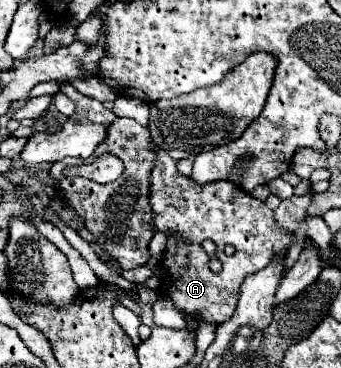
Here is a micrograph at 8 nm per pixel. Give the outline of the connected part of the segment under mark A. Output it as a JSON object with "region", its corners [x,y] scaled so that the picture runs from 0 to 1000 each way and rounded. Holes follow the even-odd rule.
{"region":[[[455,405],[460,443],[449,459],[443,503],[443,563],[449,563],[449,617],[455,628],[525,633],[554,649],[554,660],[519,660],[501,649],[484,677],[484,704],[472,720],[472,802],[490,802],[513,840],[543,856],[572,856],[578,867],[613,878],[660,878],[701,807],[701,780],[713,758],[783,720],[795,693],[824,688],[859,655],[859,639],[830,633],[801,595],[801,573],[730,524],[713,530],[689,492],[642,492],[601,503],[601,514],[572,514],[554,481],[537,481],[513,459],[513,438],[490,427],[472,405]],[[619,649],[630,660],[630,698],[648,709],[648,736],[619,742],[619,698],[595,677],[595,655]]]}

